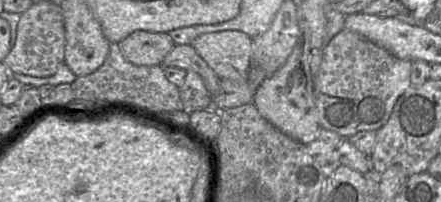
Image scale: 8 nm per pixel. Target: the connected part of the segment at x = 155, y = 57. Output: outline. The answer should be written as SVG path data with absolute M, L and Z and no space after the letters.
M138 30L119 43L124 59L136 66L162 65L165 56L175 46L168 33Z

